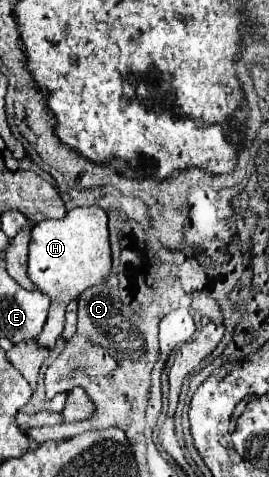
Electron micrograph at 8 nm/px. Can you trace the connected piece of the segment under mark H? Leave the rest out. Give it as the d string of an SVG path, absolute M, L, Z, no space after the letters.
M88 206L88 208L74 208L70 210L62 220L42 220L34 224L32 238L30 238L30 252L28 252L28 278L34 282L34 286L40 292L46 292L52 300L48 320L42 328L42 332L36 338L38 348L54 348L56 340L62 334L64 328L64 312L70 300L76 300L86 288L100 284L110 272L110 242L108 242L108 218L106 212L100 206Z

